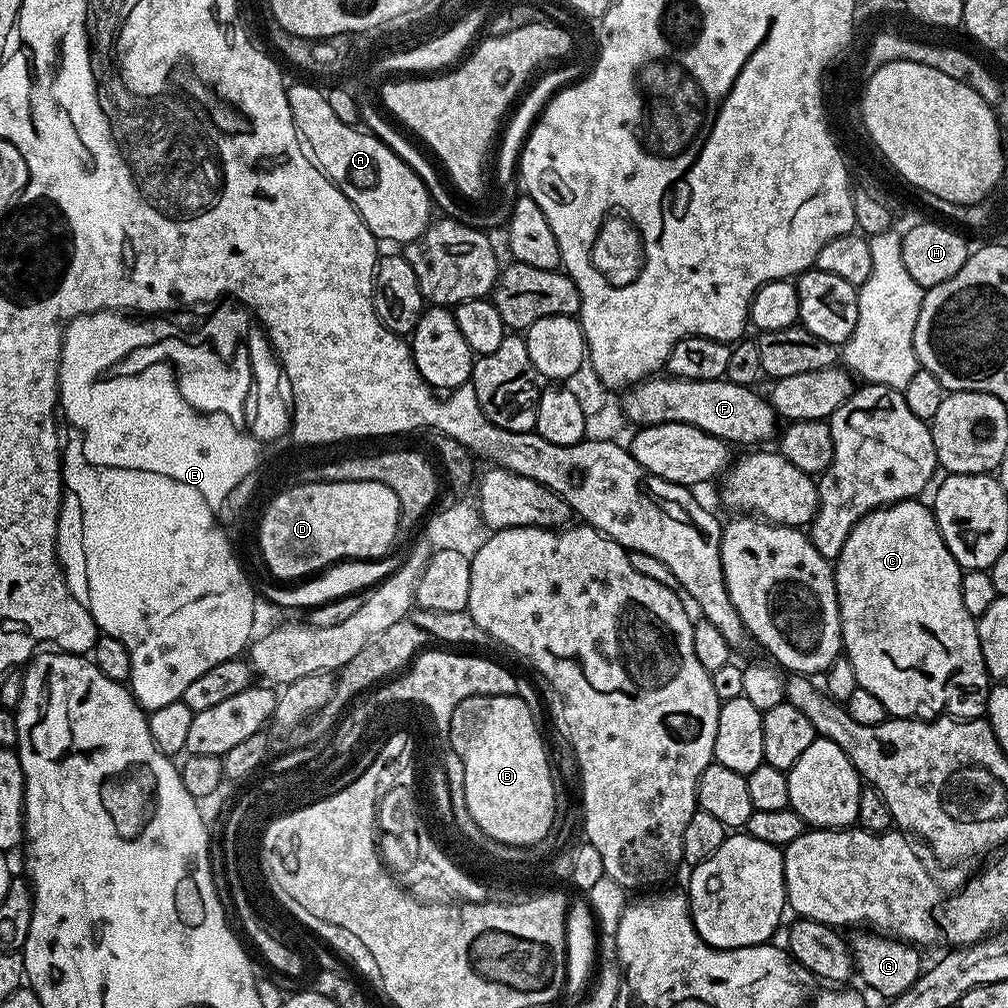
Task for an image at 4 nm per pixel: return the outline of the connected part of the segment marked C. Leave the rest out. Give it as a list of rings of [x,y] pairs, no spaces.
[[[923,499],[903,500],[897,504],[887,504],[885,508],[875,508],[870,514],[866,514],[854,526],[854,530],[850,530],[850,538],[846,538],[846,546],[842,546],[842,554],[838,554],[838,558],[834,562],[834,575],[836,578],[836,601],[840,607],[840,638],[842,641],[842,652],[846,659],[850,662],[850,666],[854,666],[854,678],[857,685],[866,690],[870,690],[870,694],[874,694],[874,698],[878,698],[878,702],[882,702],[882,706],[888,711],[889,717],[892,718],[915,718],[918,720],[931,720],[933,718],[959,718],[962,720],[974,720],[985,715],[988,707],[988,693],[990,691],[990,677],[984,659],[982,658],[982,646],[978,646],[978,630],[976,629],[977,617],[970,614],[970,610],[966,610],[965,604],[962,603],[962,569],[960,563],[954,558],[954,554],[950,554],[950,550],[946,546],[946,542],[942,538],[942,534],[938,530],[938,522],[936,521],[935,511],[931,507],[928,508],[923,504]]]

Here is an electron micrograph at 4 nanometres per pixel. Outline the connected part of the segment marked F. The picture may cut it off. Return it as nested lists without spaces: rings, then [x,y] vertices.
[[[656,374],[639,384],[633,384],[631,388],[623,393],[622,403],[624,415],[636,426],[647,426],[649,424],[665,424],[666,422],[682,422],[690,426],[698,426],[698,430],[706,430],[714,434],[719,440],[728,441],[729,445],[748,444],[744,446],[760,446],[763,440],[768,440],[777,435],[778,417],[772,409],[771,403],[764,400],[756,393],[755,387],[747,384],[735,384],[729,380],[680,380],[677,376],[667,374]]]

